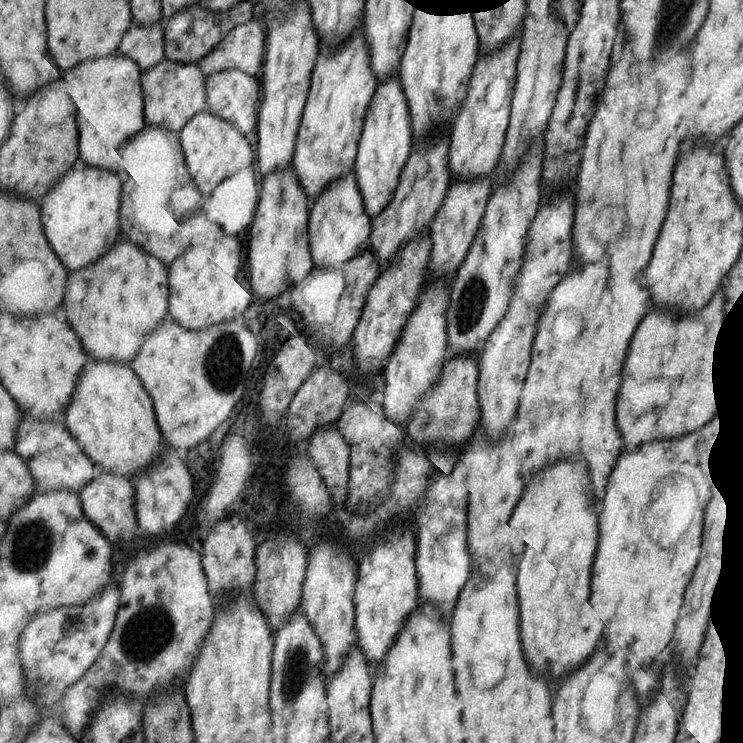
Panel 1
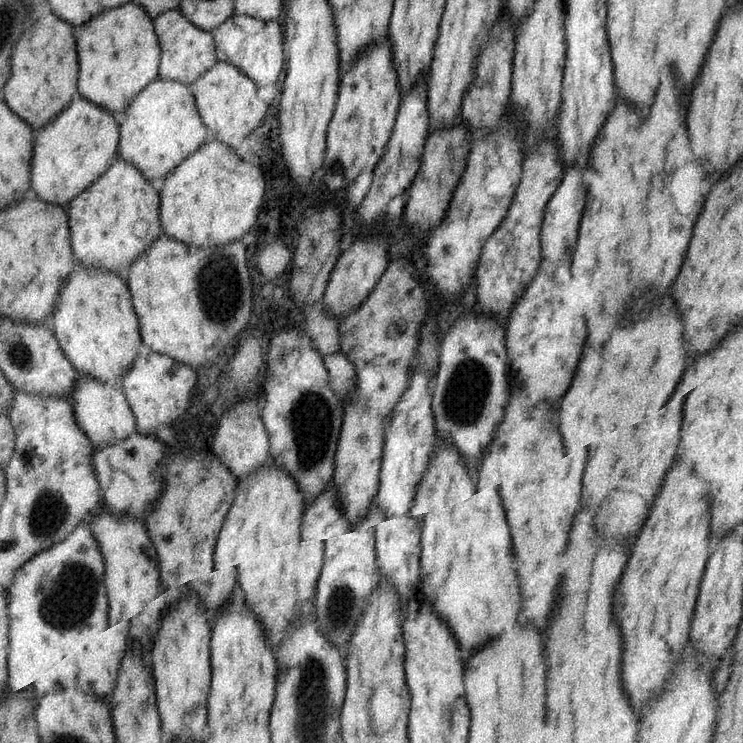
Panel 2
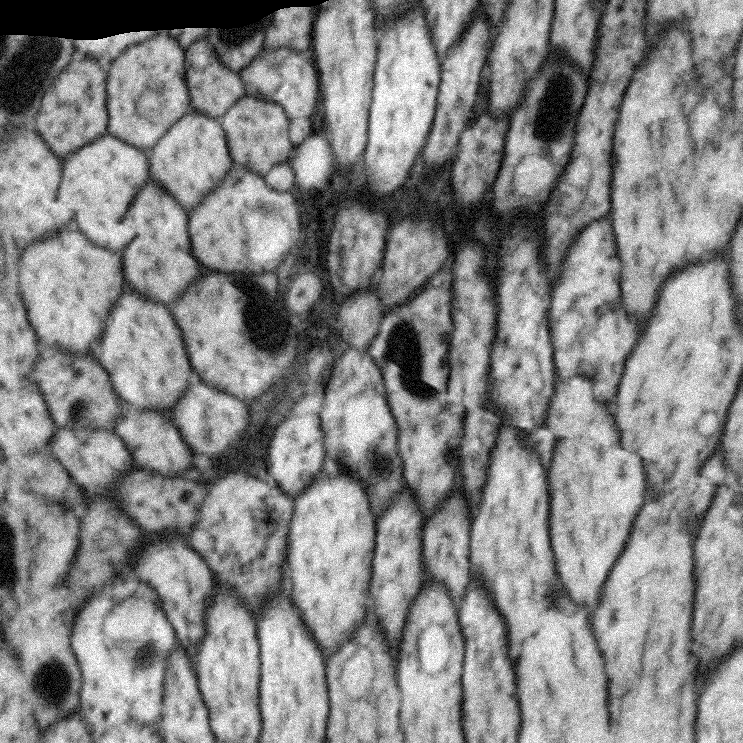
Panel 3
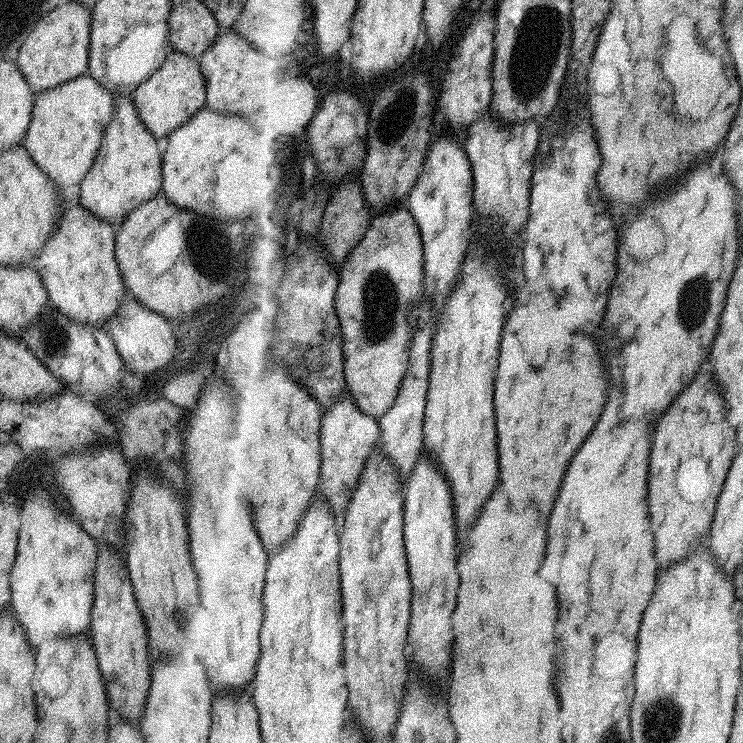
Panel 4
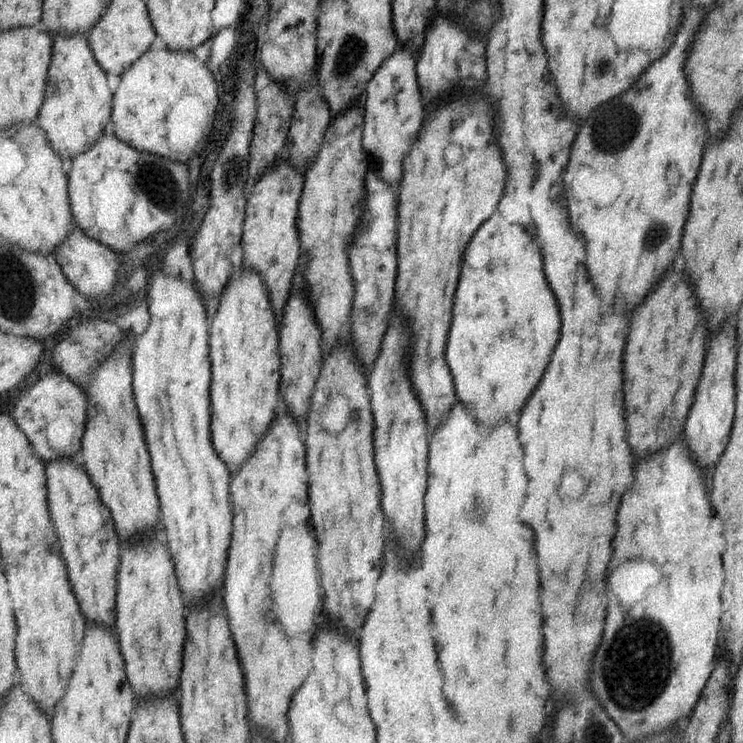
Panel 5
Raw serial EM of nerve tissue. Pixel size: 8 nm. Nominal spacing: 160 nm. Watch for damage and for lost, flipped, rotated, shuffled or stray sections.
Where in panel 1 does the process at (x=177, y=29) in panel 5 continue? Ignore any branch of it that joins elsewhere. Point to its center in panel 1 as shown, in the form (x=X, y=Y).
(x=216, y=151)

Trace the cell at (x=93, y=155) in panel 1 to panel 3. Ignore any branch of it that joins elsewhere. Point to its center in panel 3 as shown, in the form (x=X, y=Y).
(x=157, y=69)

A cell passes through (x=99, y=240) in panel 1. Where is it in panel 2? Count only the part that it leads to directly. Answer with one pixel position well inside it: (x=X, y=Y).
(x=70, y=156)

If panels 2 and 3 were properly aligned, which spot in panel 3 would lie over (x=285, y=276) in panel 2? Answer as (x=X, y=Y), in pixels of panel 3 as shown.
(x=324, y=318)

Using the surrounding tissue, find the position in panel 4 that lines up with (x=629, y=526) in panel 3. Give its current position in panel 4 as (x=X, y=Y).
(x=574, y=475)

